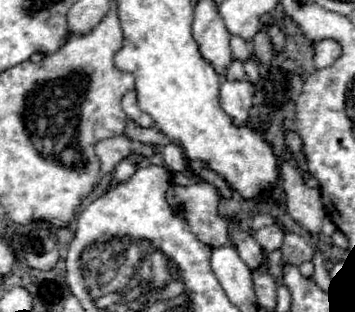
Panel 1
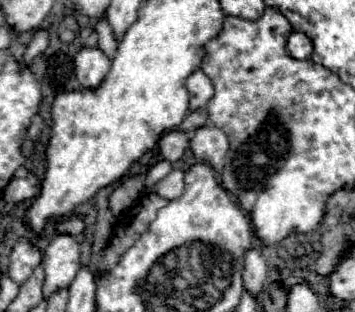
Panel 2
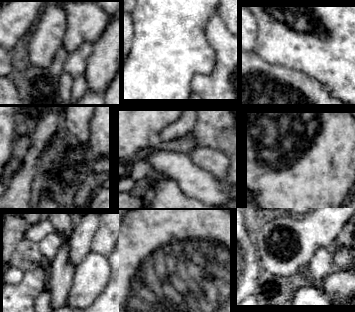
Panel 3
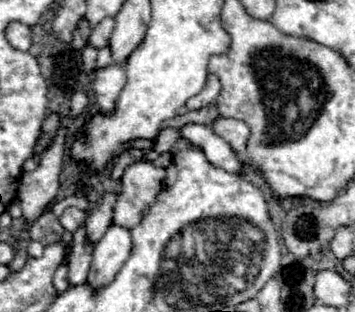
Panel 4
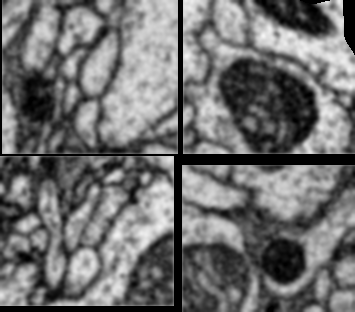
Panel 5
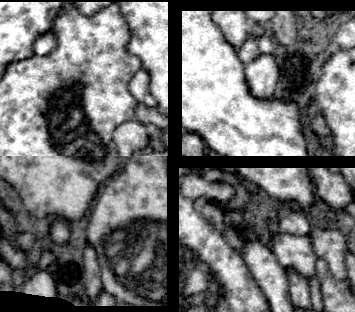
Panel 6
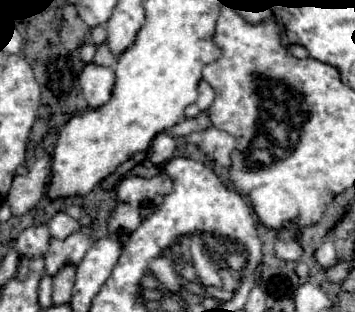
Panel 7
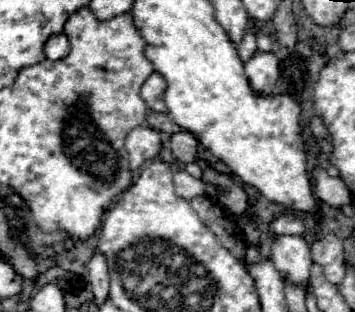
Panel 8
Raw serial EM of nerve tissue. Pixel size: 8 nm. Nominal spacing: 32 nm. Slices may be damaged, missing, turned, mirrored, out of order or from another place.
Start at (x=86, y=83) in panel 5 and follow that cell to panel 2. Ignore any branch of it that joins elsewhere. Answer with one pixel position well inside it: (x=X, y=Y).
(x=126, y=0)

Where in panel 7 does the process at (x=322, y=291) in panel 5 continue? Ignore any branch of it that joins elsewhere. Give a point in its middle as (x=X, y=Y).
(x=326, y=254)

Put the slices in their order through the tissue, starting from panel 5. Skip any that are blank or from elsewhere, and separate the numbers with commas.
5, 3, 4, 1, 7, 6, 8, 2

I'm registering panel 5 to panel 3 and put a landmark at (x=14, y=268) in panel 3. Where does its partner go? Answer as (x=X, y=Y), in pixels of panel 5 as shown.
(x=5, y=263)

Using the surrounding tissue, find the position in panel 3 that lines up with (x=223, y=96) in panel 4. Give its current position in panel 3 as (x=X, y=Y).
(x=200, y=125)

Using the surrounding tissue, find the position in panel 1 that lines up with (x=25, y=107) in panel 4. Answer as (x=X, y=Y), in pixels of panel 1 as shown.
(x=317, y=125)

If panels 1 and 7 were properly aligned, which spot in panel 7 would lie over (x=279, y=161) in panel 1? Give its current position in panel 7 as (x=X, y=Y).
(x=54, y=149)

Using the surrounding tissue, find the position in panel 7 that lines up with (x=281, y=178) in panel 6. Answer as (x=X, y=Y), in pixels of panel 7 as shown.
(x=75, y=179)

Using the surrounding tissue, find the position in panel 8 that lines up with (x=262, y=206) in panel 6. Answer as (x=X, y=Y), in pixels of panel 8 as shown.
(x=259, y=206)

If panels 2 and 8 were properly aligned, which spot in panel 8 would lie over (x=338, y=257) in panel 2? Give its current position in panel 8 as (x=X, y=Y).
(x=16, y=257)

